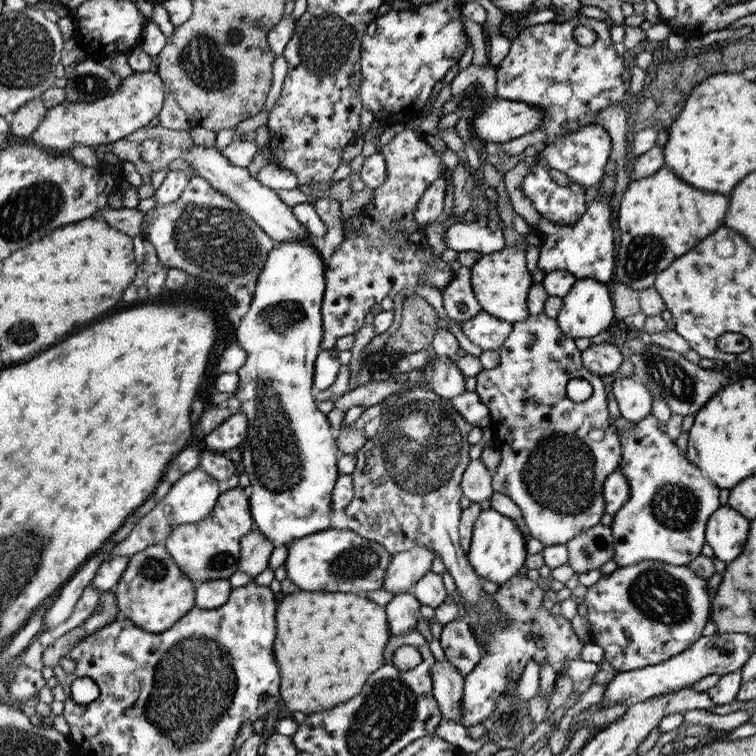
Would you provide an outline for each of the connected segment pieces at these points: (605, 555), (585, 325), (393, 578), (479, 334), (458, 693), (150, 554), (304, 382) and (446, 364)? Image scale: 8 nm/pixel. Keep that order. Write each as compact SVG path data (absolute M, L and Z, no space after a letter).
M602 523L578 533L565 545L568 549L568 566L574 573L586 573L600 569L600 566L613 560L613 532Z
M593 278L577 280L570 292L563 296L560 314L555 318L559 329L566 336L592 339L596 334L606 331L615 319L614 305L611 297L612 284L598 282Z
M415 546L412 550L393 554L388 572L384 574L384 590L394 597L411 592L416 582L431 571L436 555L425 546Z
M486 311L462 323L464 334L484 351L498 350L512 332L513 324Z
M447 659L434 661L431 666L432 693L443 718L461 721L464 677Z
M164 543L149 546L144 551L133 554L113 591L117 598L117 607L125 613L126 618L137 628L150 633L169 631L182 616L196 607L196 585L180 571Z
M311 236L280 242L269 252L261 276L256 280L248 312L240 319L236 330L237 344L246 352L246 363L237 375L238 386L234 395L240 400L241 411L246 415L249 432L243 440L242 462L250 479L250 508L256 528L274 546L330 529L334 484L337 484L338 450L332 428L326 416L316 408L312 396L314 360L320 352L322 321L320 304L325 296L325 266Z
M438 357L429 364L424 377L430 389L446 400L465 391L465 376L456 367L456 360Z

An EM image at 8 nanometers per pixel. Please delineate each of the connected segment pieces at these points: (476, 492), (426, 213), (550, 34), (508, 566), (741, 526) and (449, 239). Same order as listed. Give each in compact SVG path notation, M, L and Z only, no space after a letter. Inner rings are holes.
M481 457L471 460L460 481L464 498L468 498L472 503L491 500L495 493L491 485L491 480L492 474L482 462Z
M439 176L422 194L414 211L414 219L420 227L426 227L442 215L446 196L446 179Z
M578 15L561 23L553 20L520 30L517 37L512 40L508 54L496 67L496 72L497 97L525 103L544 111L546 120L544 120L543 126L538 128L547 134L543 146L553 144L554 140L560 136L577 132L581 126L594 125L598 121L596 115L602 109L618 105L618 103L622 103L622 100L628 99L631 84L631 73L626 66L624 56L616 52L614 43L610 39L610 27L604 21L584 15ZM580 24L592 27L597 33L597 39L592 45L584 47L576 43L573 35L574 29Z
M493 508L482 510L474 523L471 545L467 552L467 560L475 574L480 579L498 585L508 583L525 566L527 556L525 538L516 523Z
M727 504L709 516L705 526L705 542L714 551L713 556L725 563L736 560L746 542L750 520Z
M478 216L474 222L458 222L445 230L446 246L456 252L474 250L490 254L505 247L505 237L498 217Z

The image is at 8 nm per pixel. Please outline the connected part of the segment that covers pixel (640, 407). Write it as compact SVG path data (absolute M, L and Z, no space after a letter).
M618 371L613 377L612 394L618 402L623 418L635 423L645 416L652 415L652 395L646 386L631 376L624 377Z

